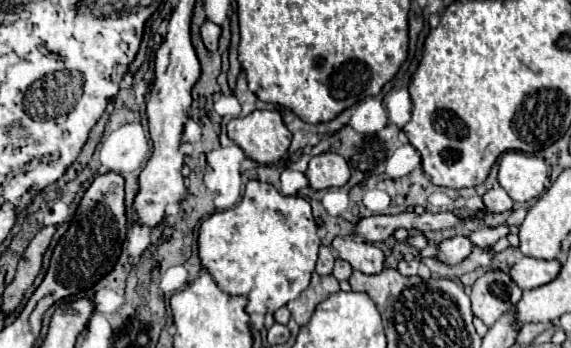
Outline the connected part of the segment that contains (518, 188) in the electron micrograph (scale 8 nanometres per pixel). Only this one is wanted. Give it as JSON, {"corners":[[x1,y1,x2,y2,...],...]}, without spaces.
{"corners":[[506,152,500,158,498,182,512,200,530,202,538,198,548,184,548,164,544,158]]}

